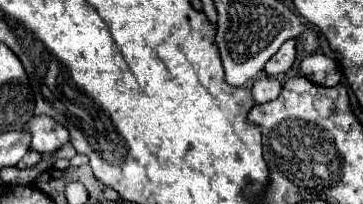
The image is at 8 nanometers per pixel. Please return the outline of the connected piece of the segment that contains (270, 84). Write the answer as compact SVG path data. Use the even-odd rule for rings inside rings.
M258 79L254 81L252 85L252 95L256 99L256 103L266 103L266 101L272 101L280 95L282 91L282 85L278 79Z

